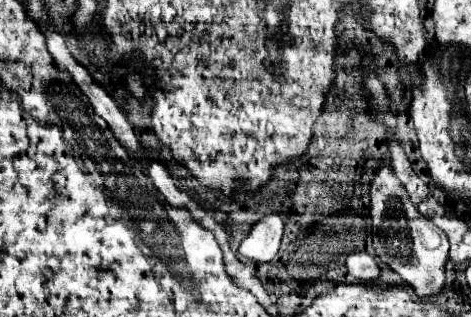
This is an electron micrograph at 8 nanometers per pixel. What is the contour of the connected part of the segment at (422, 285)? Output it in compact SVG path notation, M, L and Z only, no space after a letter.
M389 167L377 169L371 183L371 221L377 257L399 273L419 297L437 295L445 289L445 263L449 253L447 235L413 207L403 185Z

